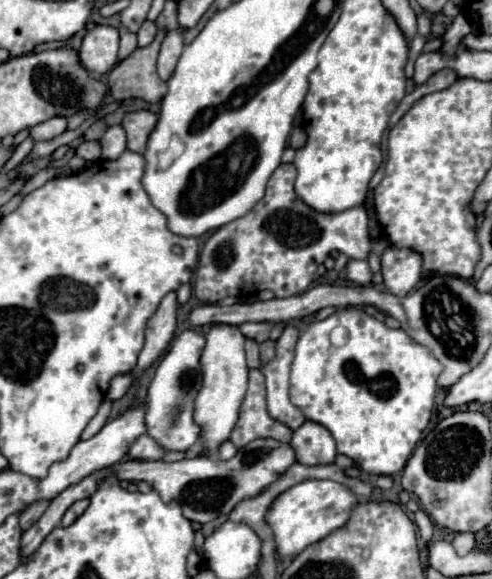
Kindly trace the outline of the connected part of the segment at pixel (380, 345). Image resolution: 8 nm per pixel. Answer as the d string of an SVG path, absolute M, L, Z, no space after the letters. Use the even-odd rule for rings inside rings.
M341 310L321 322L311 322L301 334L291 366L289 394L307 420L319 422L333 434L339 454L349 456L367 474L391 476L403 470L429 424L441 370L433 354L425 346L411 342L403 330L387 328L363 310Z

